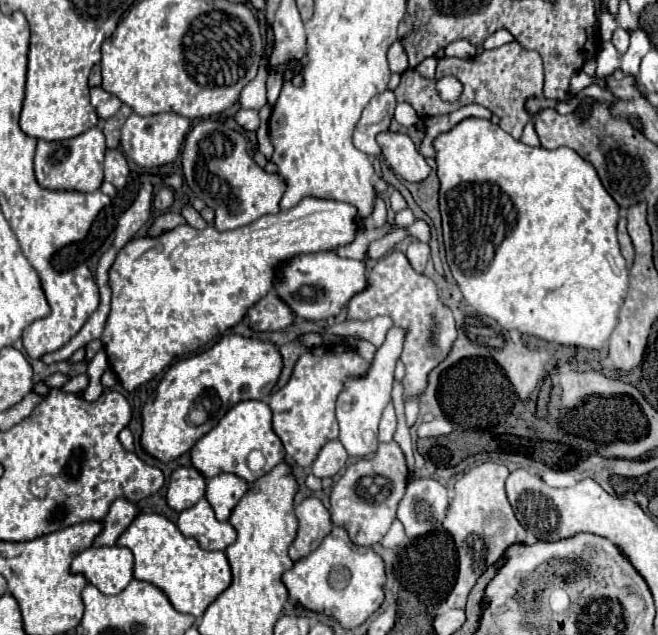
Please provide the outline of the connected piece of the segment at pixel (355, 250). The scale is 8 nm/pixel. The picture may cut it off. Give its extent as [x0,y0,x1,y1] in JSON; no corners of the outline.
[336,224,390,260]

